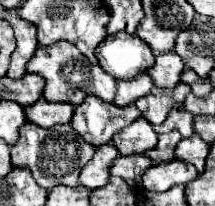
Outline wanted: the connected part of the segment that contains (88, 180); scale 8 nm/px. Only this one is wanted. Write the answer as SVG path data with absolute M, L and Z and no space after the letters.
M113 143L97 147L93 159L83 167L83 171L79 175L79 183L87 189L97 189L97 187L107 185L113 159L117 159L117 157L119 157L119 151Z

